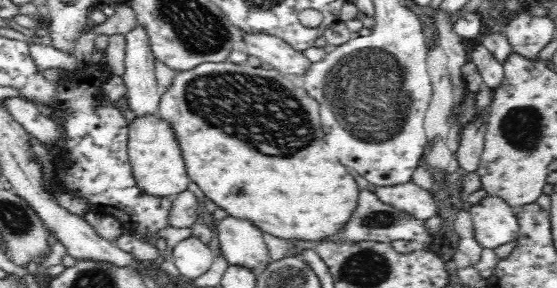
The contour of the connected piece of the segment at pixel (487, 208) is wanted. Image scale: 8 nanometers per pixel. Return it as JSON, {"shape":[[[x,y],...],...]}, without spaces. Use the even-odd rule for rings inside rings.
{"shape":[[[488,194],[477,205],[469,206],[474,239],[483,247],[495,250],[517,239],[520,224],[516,209],[505,199]]]}

